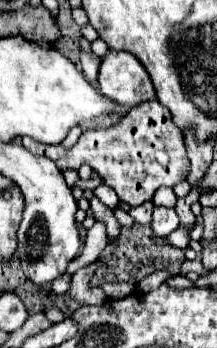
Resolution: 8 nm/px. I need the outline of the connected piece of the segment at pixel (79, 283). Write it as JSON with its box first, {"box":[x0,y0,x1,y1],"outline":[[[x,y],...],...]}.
{"box":[71,262,107,304],"outline":[[[95,262],[93,264],[87,264],[85,268],[79,268],[73,274],[71,296],[73,296],[73,300],[77,300],[81,304],[105,304],[107,302],[105,292],[99,290],[99,288],[91,288],[89,286],[91,274],[95,274]]]}

